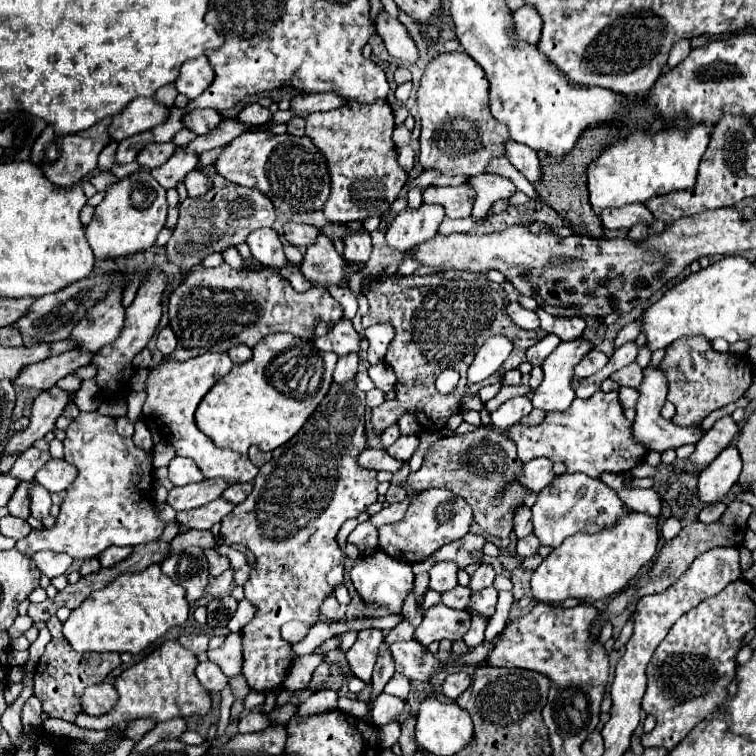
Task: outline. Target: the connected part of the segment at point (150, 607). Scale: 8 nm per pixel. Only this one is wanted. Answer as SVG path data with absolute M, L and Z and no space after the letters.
M159 564L115 578L107 588L93 592L63 624L63 636L75 652L129 652L139 654L169 628L187 620L187 600L179 584L167 578Z

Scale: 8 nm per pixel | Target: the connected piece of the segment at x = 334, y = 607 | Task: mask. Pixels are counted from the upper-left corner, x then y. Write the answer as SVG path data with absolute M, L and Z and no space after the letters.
M329 594L329 596L323 600L323 604L319 606L319 612L321 612L321 616L325 616L325 618L329 618L329 620L341 620L341 618L345 616L345 606L339 604L333 594Z

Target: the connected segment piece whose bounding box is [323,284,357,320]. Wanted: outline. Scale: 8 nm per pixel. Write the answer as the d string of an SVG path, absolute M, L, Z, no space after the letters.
M324 284L323 287L339 300L339 304L341 304L343 310L345 310L345 318L347 318L347 320L353 320L353 316L355 316L355 312L357 312L357 296L355 296L349 288L337 288L337 286L333 286L333 284Z

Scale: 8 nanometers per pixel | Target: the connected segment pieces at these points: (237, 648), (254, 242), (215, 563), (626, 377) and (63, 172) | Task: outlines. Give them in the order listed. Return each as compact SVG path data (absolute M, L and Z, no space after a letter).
M241 632L237 634L229 634L223 642L223 646L219 646L217 650L209 650L207 656L211 662L215 662L223 674L227 678L233 678L237 674L241 674L243 655L242 655L242 636Z
M259 228L257 232L251 232L251 236L247 236L247 244L251 248L251 256L263 266L271 268L289 266L289 260L283 254L279 234L273 228Z
M203 550L205 556L207 556L207 562L209 562L209 572L211 576L219 576L223 574L227 568L229 568L229 560L221 554L217 554L215 550Z
M637 362L617 370L611 374L611 380L615 380L619 386L629 386L629 388L637 388L637 384L643 380L643 370Z
M111 118L101 120L99 124L95 124L89 130L83 130L77 134L65 134L65 136L57 136L53 132L53 126L47 126L31 148L31 162L37 164L53 184L71 186L71 184L79 182L85 174L89 174L91 170L97 168L97 156L111 140L111 136L107 132L109 124L111 124Z

